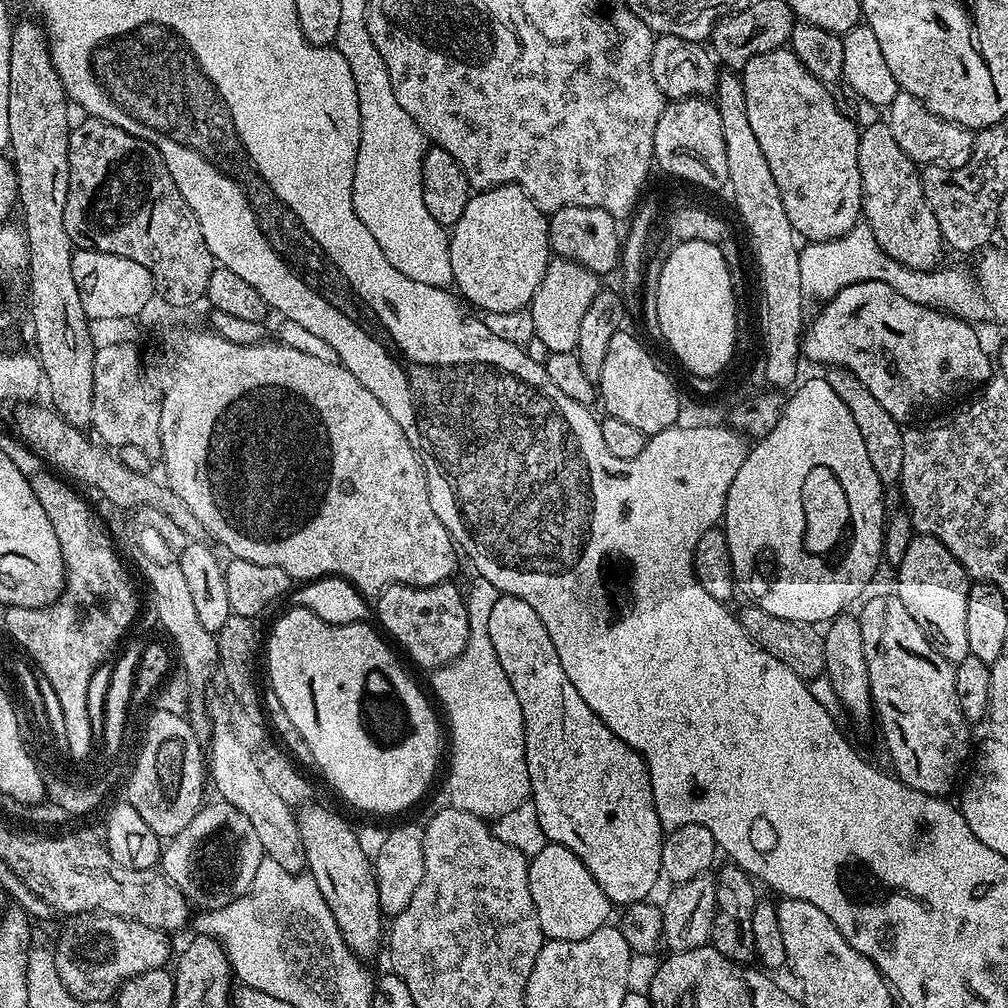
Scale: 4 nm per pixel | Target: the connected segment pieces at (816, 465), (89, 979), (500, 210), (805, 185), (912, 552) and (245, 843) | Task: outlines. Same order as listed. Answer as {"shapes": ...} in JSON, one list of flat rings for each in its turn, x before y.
{"shapes":[[[827,378,808,380,804,385,802,384,791,393,792,397,790,395,787,397,782,418,778,418,778,426,774,426,770,434,766,434,749,447,748,456,742,462,742,470,738,470,738,474,734,474,734,482,730,482,722,527,726,534,726,542,730,546,732,576,736,580,739,595,744,595,748,599,745,601,761,608,766,614,774,614,774,618,786,618,794,622,820,626,833,620,835,616,847,613,851,609,848,607,856,599,859,601,865,595,863,592,867,590,868,583,875,578,876,571,879,570,880,564,882,565,886,523,886,511,884,512,886,485,878,478,874,466,870,466,870,457,866,454,866,445,862,443,862,434,858,434,858,426,854,422,854,417,850,415,850,410,846,410,846,402,842,402,842,398,834,394,834,386,830,386]],[[81,912,69,920,72,921,61,930,60,937,56,940,54,953,58,974,61,975,66,990,74,998,84,1001,85,1005,111,1001,131,976,165,967,173,955,172,948,168,945,169,933,142,926,122,916,111,916,105,912]],[[502,184,498,188,485,188,469,195,466,202,466,210,462,210,462,218,453,224,448,238,448,249,450,250,450,270,452,271,452,284,455,291,473,309,481,313,486,312,505,312,506,310,518,310,519,308,528,308,534,298,534,290,538,290,538,282,542,282,542,274,546,274,546,266,550,259,550,249,548,247,548,216,534,206,532,199,525,194,517,184]],[[787,47,750,58,742,79,750,127,774,174,792,231,808,242,833,240,861,223,860,129,834,106,829,85,814,78]],[[913,535,905,557,895,569,895,596,910,613,910,618,922,626,926,638,942,658,956,665,969,656,970,641,966,634,966,602,970,577,966,569,933,536]],[[225,800,213,801,201,807,186,830,163,845,162,871,188,901,196,902,209,896,211,903,219,906,247,894,254,882,254,873,266,857,254,826,250,826,250,818,246,818,242,810,234,810]]]}

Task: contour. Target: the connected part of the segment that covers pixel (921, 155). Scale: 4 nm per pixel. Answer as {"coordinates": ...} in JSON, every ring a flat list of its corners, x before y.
{"coordinates":[[900,91,894,102,888,104,886,122,898,146,902,146,902,150,906,150,906,154,918,166,930,164,941,164,945,168,966,166,972,148,976,145,973,129,963,128,954,122,946,122,938,118,933,112,926,110,926,106,918,102,918,98,905,92]]}

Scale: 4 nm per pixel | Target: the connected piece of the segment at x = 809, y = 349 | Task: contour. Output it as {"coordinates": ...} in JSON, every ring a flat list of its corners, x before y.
{"coordinates":[[882,282,846,286,821,308,804,329,803,355,816,364,839,366,854,373,896,420,908,422,915,412,944,404,952,395,960,396,993,379,993,357,988,357,969,321,910,302]]}

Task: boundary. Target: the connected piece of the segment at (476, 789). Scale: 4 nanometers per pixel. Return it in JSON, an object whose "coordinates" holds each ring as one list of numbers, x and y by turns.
{"coordinates":[[478,575,471,577,472,585,466,588,466,603,468,605,468,641,462,650,462,654,458,654,458,658,454,658,450,663,444,664,442,667,435,669,431,673,432,676,432,692,431,695,440,699,439,707,442,709,443,719,446,721,446,732,452,735,452,765,448,768,448,800,447,803,458,810,466,810,466,814,474,814,479,816,485,822,493,822,491,825,492,833,498,838,502,838,502,842,506,842,506,846,514,846,514,850,518,850,524,856,529,858,536,856,538,850,542,850,549,844,549,839,542,830,542,822,538,822,538,810,536,805,529,802,532,795,532,787,530,786,530,774,526,766,526,738,524,737,524,719,522,718,522,706,518,706,518,694,514,694,514,686,510,686,510,682,506,678,506,670,502,670,502,662,498,662,498,654,494,654,494,642,490,642,490,613,494,610,494,602,498,602,498,598,502,595,494,586,494,582,486,582,486,578]]}

